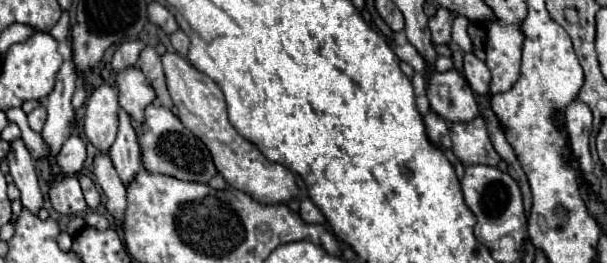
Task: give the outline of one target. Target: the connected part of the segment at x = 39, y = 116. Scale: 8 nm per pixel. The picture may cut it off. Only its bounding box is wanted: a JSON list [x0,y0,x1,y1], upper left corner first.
[29,105,45,131]

